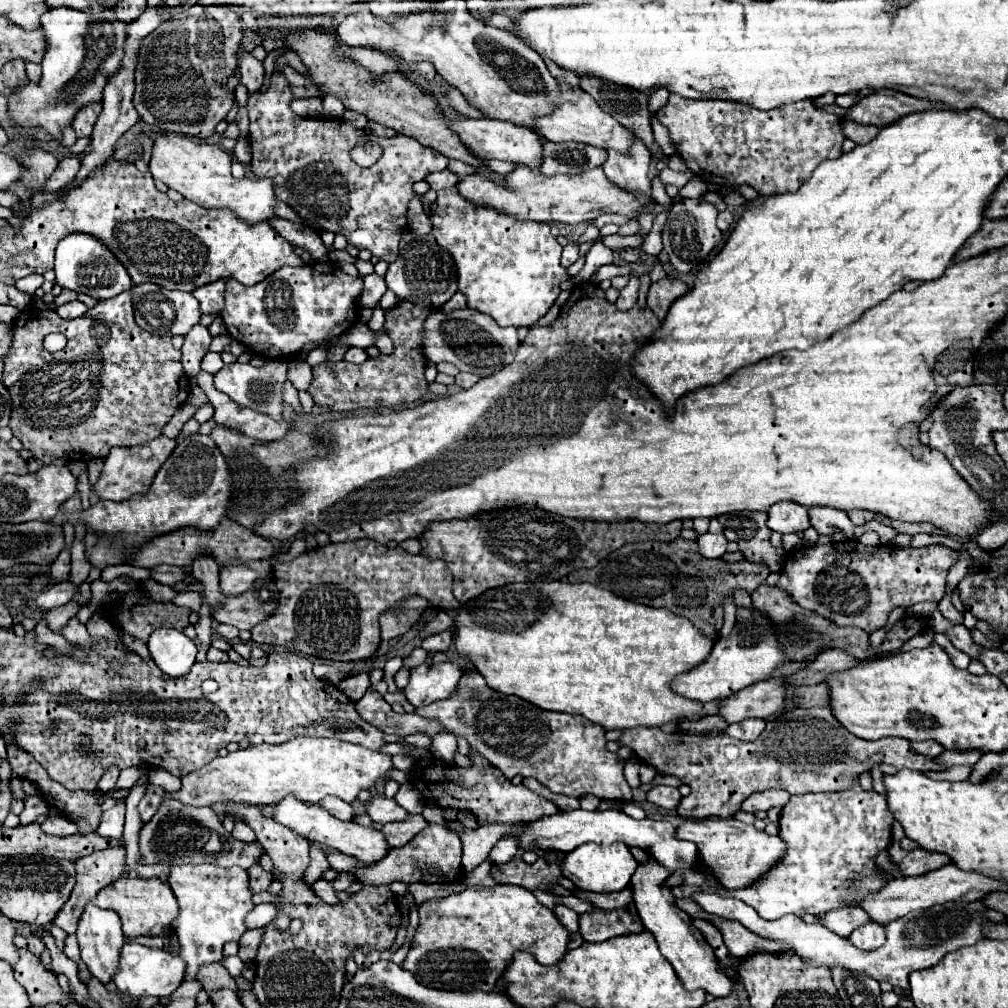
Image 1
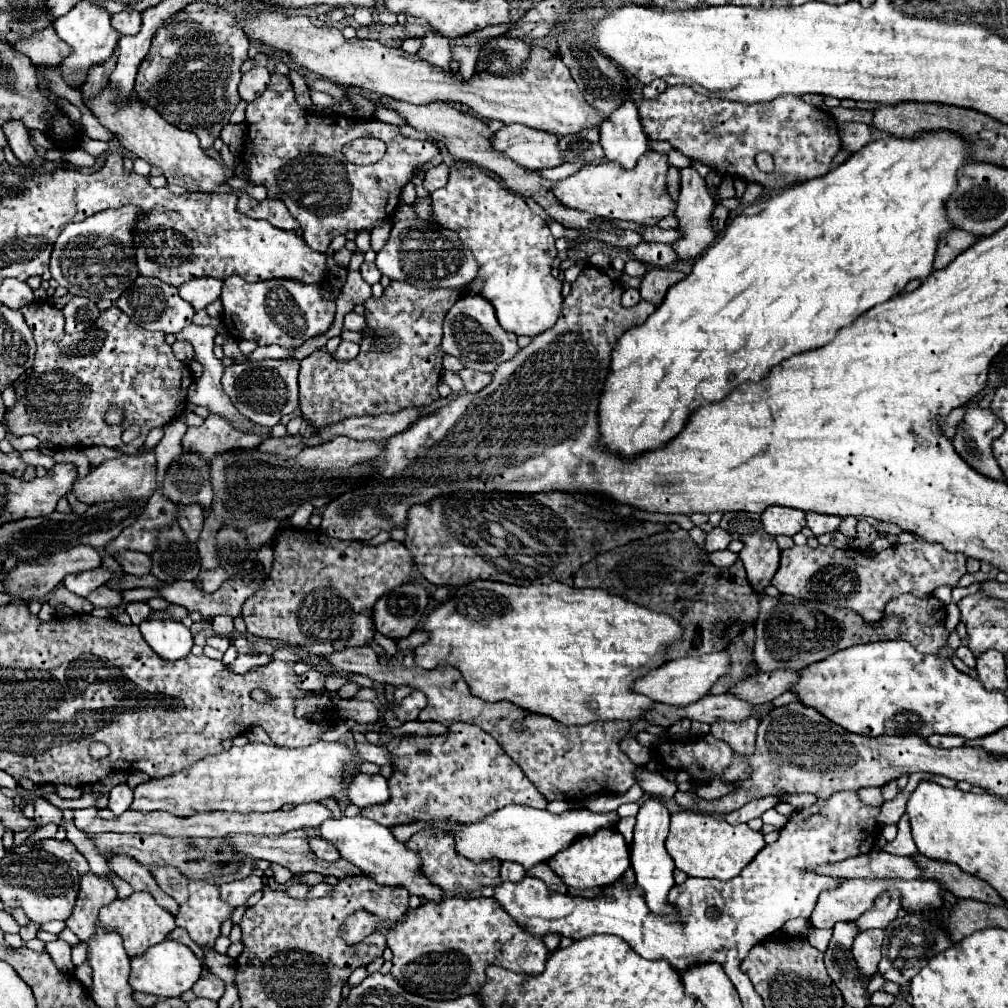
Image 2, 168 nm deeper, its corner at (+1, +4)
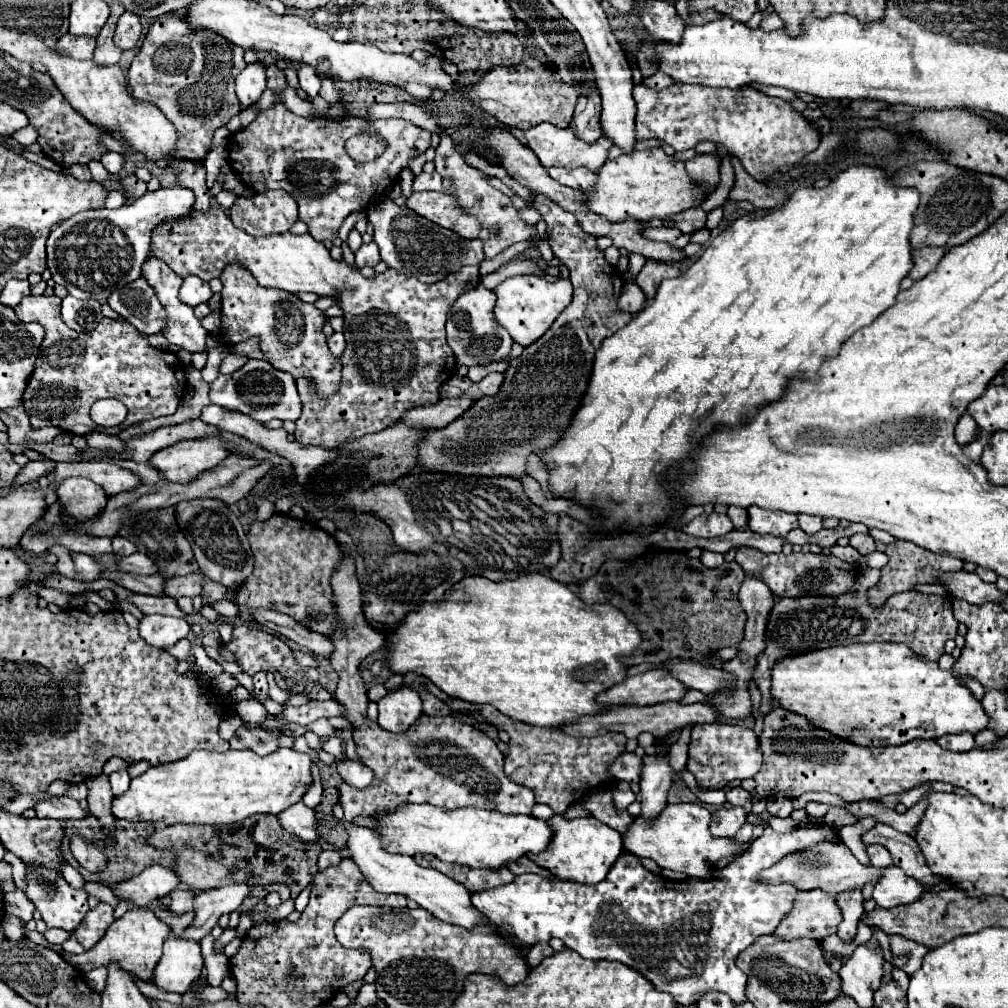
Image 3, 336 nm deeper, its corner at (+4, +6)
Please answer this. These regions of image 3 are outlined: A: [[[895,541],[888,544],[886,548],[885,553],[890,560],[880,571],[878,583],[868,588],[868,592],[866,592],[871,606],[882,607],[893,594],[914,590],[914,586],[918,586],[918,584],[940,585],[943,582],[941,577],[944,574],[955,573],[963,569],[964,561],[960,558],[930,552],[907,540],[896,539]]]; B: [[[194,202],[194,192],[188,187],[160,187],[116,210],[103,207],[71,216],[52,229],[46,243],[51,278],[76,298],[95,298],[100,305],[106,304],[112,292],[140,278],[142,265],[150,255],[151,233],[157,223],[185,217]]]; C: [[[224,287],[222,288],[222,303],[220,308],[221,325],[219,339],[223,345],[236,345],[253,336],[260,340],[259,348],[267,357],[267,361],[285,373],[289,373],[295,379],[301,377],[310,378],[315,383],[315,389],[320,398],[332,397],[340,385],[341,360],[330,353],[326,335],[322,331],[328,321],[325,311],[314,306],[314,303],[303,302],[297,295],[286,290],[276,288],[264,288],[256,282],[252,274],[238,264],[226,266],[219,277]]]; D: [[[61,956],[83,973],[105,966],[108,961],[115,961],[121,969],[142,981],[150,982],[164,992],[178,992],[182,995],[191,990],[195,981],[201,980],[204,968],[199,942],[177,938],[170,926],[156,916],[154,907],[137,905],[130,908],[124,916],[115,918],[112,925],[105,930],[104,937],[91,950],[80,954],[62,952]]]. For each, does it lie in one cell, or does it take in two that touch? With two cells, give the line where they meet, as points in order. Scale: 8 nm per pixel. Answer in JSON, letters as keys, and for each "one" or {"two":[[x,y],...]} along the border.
{"A":"one","B":"one","C":"one","D":{"two":[[172,935],[163,942],[162,953],[152,970],[149,981]]}}

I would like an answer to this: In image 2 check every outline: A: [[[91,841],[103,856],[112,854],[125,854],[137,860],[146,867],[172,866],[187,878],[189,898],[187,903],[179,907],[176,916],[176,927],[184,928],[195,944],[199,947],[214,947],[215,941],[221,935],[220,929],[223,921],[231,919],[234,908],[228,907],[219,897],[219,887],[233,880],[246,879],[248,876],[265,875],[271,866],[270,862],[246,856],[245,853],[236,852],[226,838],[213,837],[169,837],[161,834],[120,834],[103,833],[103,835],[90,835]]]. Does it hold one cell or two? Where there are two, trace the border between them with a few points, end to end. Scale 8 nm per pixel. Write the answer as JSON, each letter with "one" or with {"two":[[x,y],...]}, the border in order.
{"A":{"two":[[188,881],[203,879],[219,886]]}}

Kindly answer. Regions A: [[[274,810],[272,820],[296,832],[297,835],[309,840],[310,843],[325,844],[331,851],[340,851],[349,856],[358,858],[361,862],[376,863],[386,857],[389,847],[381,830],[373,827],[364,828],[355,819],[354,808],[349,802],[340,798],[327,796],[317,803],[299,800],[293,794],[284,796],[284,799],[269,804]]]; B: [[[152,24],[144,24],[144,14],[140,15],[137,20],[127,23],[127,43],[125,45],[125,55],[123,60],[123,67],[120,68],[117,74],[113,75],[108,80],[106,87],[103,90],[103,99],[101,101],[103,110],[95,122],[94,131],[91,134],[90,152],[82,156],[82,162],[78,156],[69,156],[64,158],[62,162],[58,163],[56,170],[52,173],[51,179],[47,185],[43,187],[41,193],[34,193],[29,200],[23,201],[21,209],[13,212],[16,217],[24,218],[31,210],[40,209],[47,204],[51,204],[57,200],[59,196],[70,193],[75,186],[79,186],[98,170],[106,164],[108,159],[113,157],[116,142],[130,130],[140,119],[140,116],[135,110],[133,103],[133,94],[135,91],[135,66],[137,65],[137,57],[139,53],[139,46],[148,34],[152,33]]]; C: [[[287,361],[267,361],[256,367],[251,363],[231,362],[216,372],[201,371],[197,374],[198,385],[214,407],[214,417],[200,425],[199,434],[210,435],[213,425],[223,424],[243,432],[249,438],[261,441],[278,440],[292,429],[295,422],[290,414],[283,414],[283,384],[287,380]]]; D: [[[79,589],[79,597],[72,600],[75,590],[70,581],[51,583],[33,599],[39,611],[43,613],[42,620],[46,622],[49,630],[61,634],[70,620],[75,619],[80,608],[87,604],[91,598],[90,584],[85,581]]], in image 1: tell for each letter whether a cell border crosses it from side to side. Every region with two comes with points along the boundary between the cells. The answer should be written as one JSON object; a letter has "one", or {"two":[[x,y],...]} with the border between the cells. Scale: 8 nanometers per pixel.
{"A":{"two":[[316,803],[322,805],[333,815],[344,821],[353,820]]},"B":{"two":[[81,162],[75,176],[66,184],[54,190],[43,191]]},"C":{"two":[[213,374],[213,385],[241,405],[263,411],[275,418],[279,418],[283,414]]},"D":{"two":[[71,601],[67,601],[43,613]]}}

